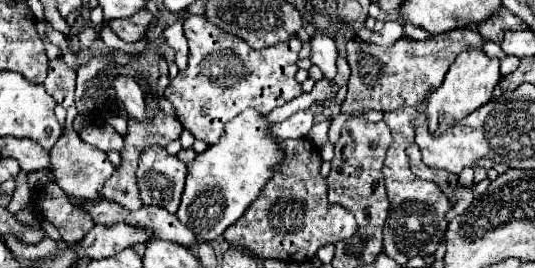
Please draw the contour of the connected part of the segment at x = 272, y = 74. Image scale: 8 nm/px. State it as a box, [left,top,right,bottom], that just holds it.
[164,16,302,146]

